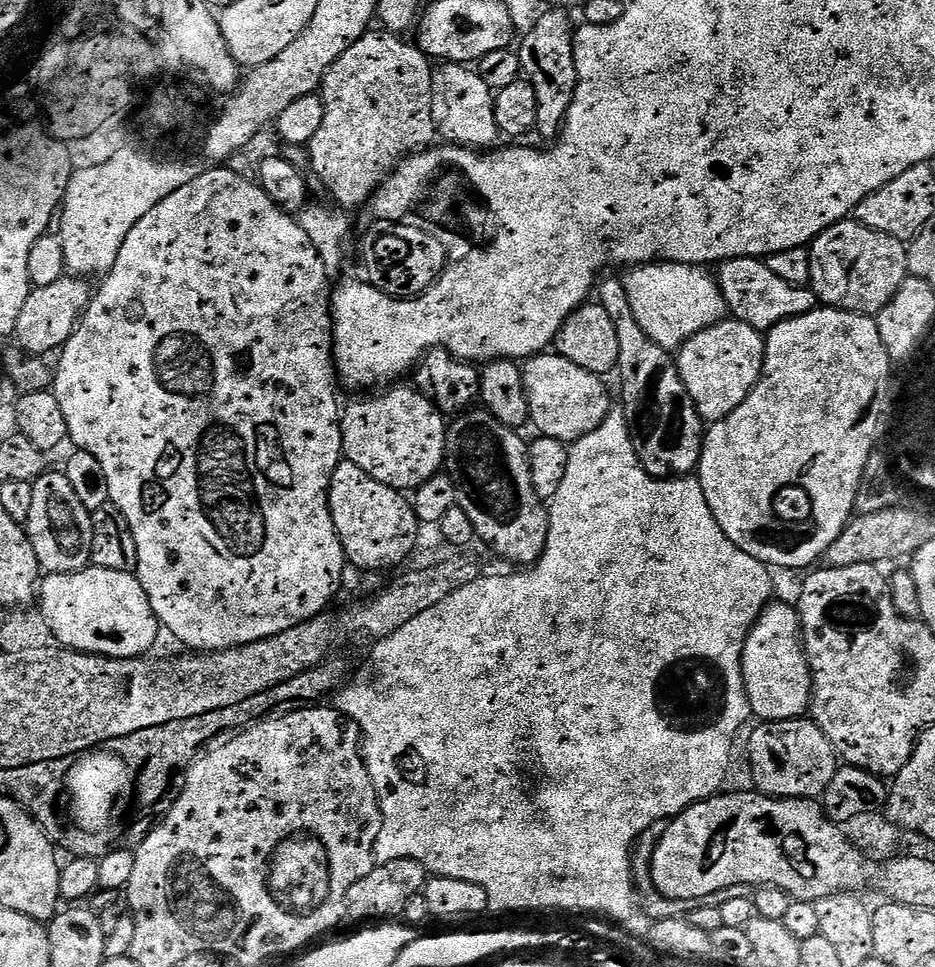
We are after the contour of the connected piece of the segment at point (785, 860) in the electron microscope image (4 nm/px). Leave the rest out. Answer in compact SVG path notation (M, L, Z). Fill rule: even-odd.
M751 790L749 792L729 792L711 796L708 800L703 800L697 804L690 805L685 812L680 813L671 821L666 834L658 842L653 858L653 884L666 898L686 899L701 898L706 894L717 893L718 890L726 890L730 886L774 886L781 888L792 896L793 900L811 900L813 902L822 898L830 898L839 892L859 893L860 888L860 860L862 853L851 840L848 839L847 831L836 821L830 820L825 814L823 807L815 799L810 800L778 800L774 796L762 796L759 792Z

